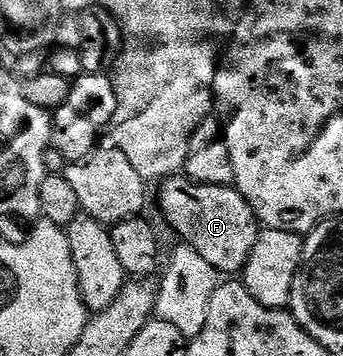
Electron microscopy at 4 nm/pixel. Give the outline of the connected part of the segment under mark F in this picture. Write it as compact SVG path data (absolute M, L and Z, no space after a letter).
M186 176L164 178L160 186L163 186L159 190L163 218L183 237L182 241L206 263L213 264L220 275L238 275L261 233L259 219L238 190L234 186L202 186Z

